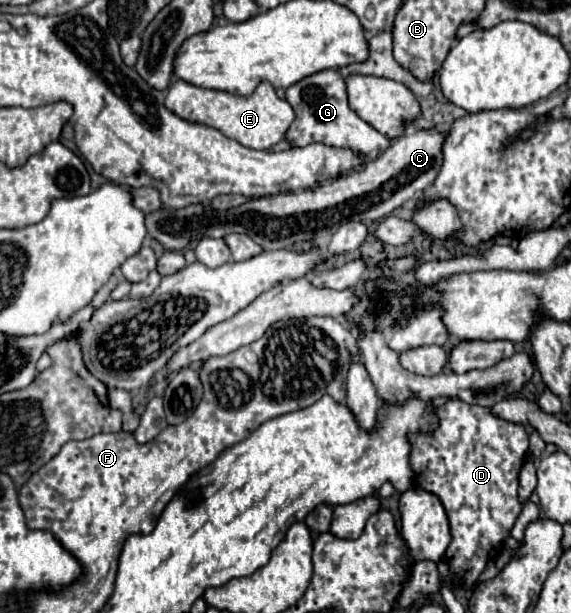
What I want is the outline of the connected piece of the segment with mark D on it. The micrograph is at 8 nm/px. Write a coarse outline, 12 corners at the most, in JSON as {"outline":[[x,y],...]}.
{"outline":[[457,399],[407,435],[417,487],[477,581],[523,509],[521,425]]}

